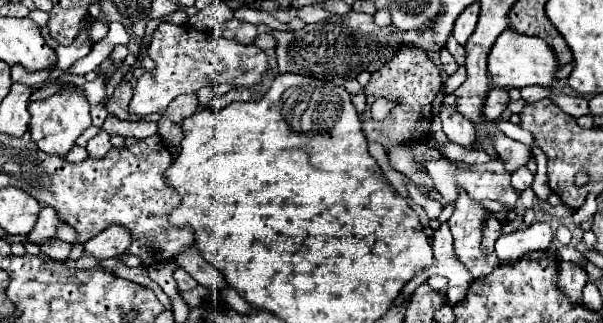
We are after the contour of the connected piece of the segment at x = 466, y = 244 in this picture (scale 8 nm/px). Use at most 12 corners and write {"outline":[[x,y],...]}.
{"outline":[[459,194],[449,218],[455,256],[473,278],[491,274],[495,252],[481,252],[489,212]]}

